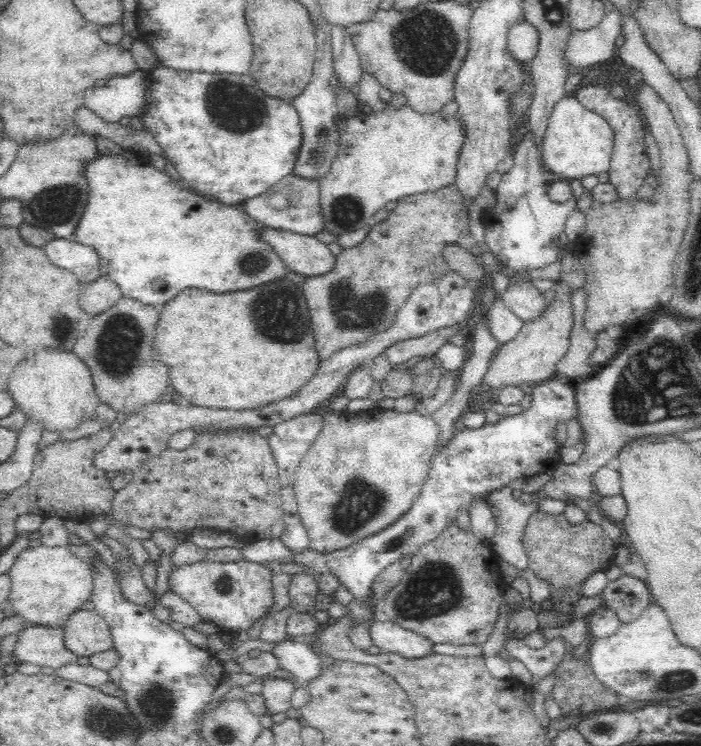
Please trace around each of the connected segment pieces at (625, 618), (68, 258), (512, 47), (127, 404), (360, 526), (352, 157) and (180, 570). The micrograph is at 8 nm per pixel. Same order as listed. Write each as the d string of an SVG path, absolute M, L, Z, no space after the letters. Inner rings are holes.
M627 574L609 581L602 593L604 606L614 610L621 623L636 620L652 602L647 583Z
M58 237L44 246L51 263L72 272L83 285L100 277L99 256L94 250L91 246L78 244L72 239Z
M526 21L513 24L507 37L508 51L523 65L528 65L536 56L539 42L538 30Z
M122 297L118 302L89 320L84 334L73 346L74 354L85 362L92 373L92 383L99 403L110 406L116 413L124 415L137 414L152 402L157 402L162 394L168 393L170 385L168 368L156 362L153 356L153 340L158 322L159 307L145 305L133 298Z
M417 410L324 413L324 426L298 464L293 486L299 506L299 516L310 537L309 548L320 554L346 548L367 536L379 533L380 530L386 530L402 514L406 514L412 508L428 476L432 458L437 450L438 429L436 422L430 416L423 415ZM356 482L366 484L368 494L358 494Z
M389 101L383 102L381 110L357 110L356 116L339 119L338 154L325 178L319 181L323 230L341 235L371 226L374 214L386 202L452 184L464 137L463 124L457 116L446 119L441 110L420 114L407 104L396 110Z
M242 559L238 562L200 562L185 563L174 567L168 578L172 592L191 604L202 621L214 622L224 630L248 630L258 622L273 604L272 576L267 565Z

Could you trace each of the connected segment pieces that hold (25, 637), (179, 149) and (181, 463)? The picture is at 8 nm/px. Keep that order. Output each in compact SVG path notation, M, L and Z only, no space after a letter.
M33 625L16 633L14 659L17 663L60 668L76 663L78 656L64 646L63 627Z
M158 66L148 70L146 75L146 100L139 117L143 121L144 129L154 135L156 142L158 142L167 158L172 162L176 171L178 171L185 187L192 191L196 190L196 192L202 192L202 194L206 194L206 196L214 196L216 201L224 205L236 205L241 207L248 199L260 196L260 194L266 192L282 178L289 177L293 172L302 140L301 122L297 110L291 105L290 101L268 96L258 86L258 83L250 74L210 74L198 71L174 70Z
M226 428L226 431L218 432L218 434L210 434L210 430L208 429L198 430L197 438L191 448L182 451L167 448L164 453L156 455L155 458L150 460L146 460L146 462L133 473L131 481L125 487L114 493L112 507L109 513L112 515L112 519L116 520L121 526L134 526L145 531L150 531L151 539L154 540L156 546L162 552L170 556L173 555L175 546L178 544L174 535L178 530L181 530L186 534L192 529L212 529L212 531L218 532L228 531L229 533L232 533L232 535L238 535L238 539L240 539L240 541L244 540L246 543L253 543L254 541L264 539L278 539L282 532L284 532L286 523L284 523L284 512L282 511L281 505L278 469L272 449L270 449L270 445L268 445L268 438L260 436L256 430L249 428Z

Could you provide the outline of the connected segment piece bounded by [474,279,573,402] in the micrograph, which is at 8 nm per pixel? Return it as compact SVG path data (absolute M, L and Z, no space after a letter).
M558 279L558 286L554 289L555 298L546 306L542 316L524 323L516 338L501 345L493 354L482 385L474 393L477 400L486 400L487 402L493 399L495 393L500 389L508 386L528 389L534 384L539 384L541 381L557 375L557 362L569 347L573 325L573 308L571 290L568 285Z

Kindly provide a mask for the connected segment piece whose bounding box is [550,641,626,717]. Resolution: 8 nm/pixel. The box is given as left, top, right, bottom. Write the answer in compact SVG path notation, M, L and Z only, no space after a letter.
M566 641L564 643L566 643L567 656L554 670L557 680L550 692L556 703L560 705L561 714L564 712L564 717L596 713L596 710L604 710L604 708L610 708L614 704L623 704L626 701L622 696L619 696L619 694L616 694L609 688L604 688L604 685L595 677L587 655L579 660L573 658L571 654L574 648Z

